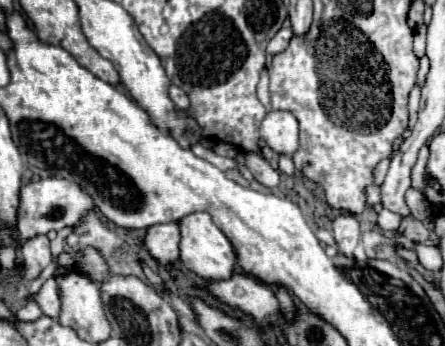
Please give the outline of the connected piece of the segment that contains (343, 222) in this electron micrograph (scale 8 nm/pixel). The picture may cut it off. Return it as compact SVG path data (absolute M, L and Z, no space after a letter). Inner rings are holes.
M340 214L334 220L334 238L344 256L352 256L356 244L360 242L360 224L352 214Z

